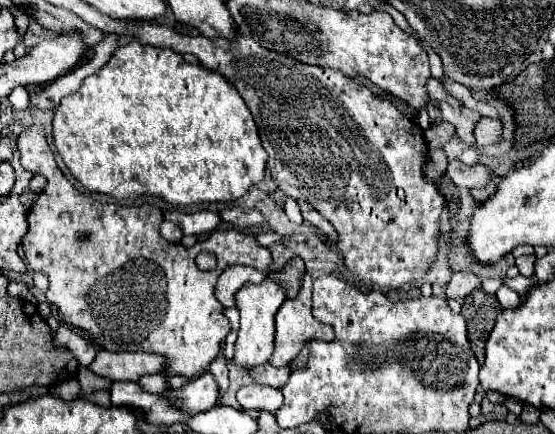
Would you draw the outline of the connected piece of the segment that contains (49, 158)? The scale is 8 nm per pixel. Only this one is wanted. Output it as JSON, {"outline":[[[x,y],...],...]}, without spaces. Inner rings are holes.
{"outline":[[[31,126],[23,130],[17,138],[17,148],[23,166],[47,178],[47,188],[29,210],[29,228],[21,244],[31,268],[49,276],[51,284],[45,296],[47,302],[55,306],[57,316],[71,328],[87,330],[93,342],[103,350],[161,354],[165,358],[163,374],[167,376],[177,374],[193,378],[207,370],[221,348],[221,340],[231,330],[227,318],[223,316],[223,306],[213,294],[219,274],[233,264],[245,264],[257,268],[259,272],[267,272],[271,262],[269,250],[259,246],[255,236],[247,236],[235,230],[215,230],[205,242],[197,242],[193,248],[187,248],[183,244],[171,244],[159,234],[159,224],[163,222],[163,214],[159,208],[149,204],[143,204],[139,208],[103,204],[73,188],[71,182],[57,168],[57,162],[49,150],[41,126]],[[81,234],[89,234],[89,238],[83,240]],[[201,252],[215,254],[215,270],[201,270],[195,264],[195,258]]]}

